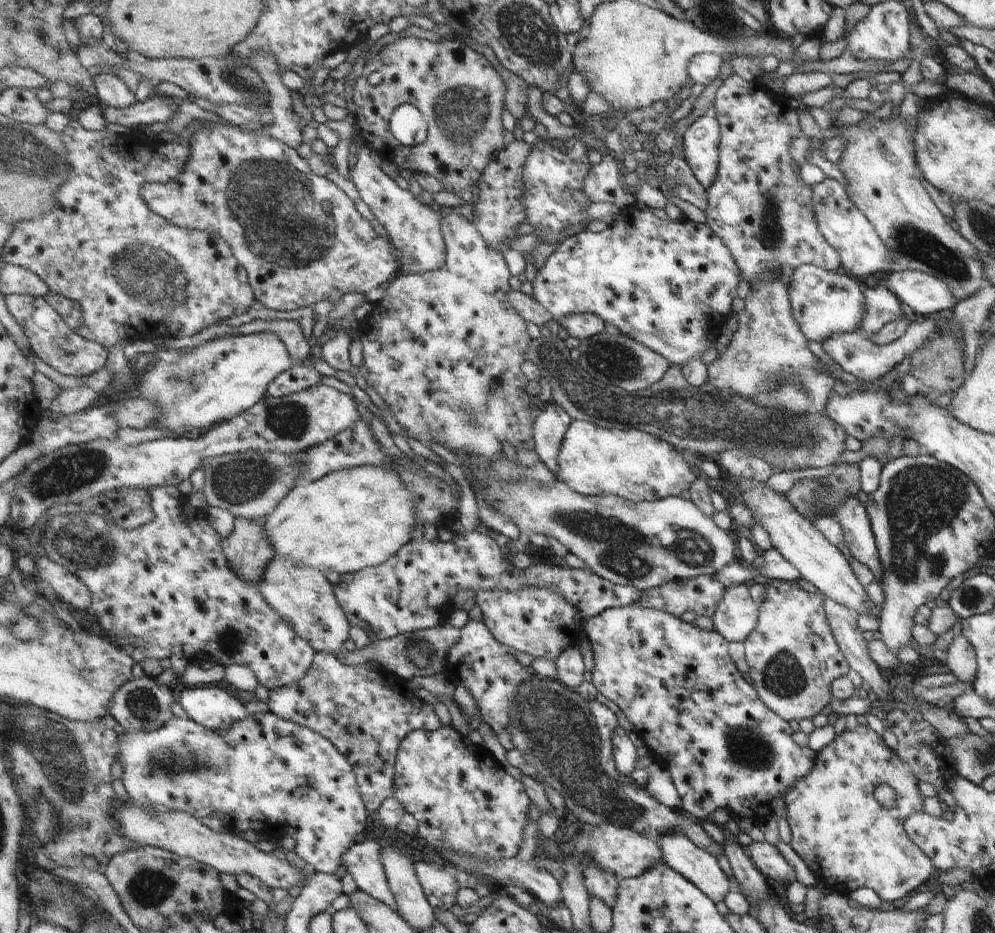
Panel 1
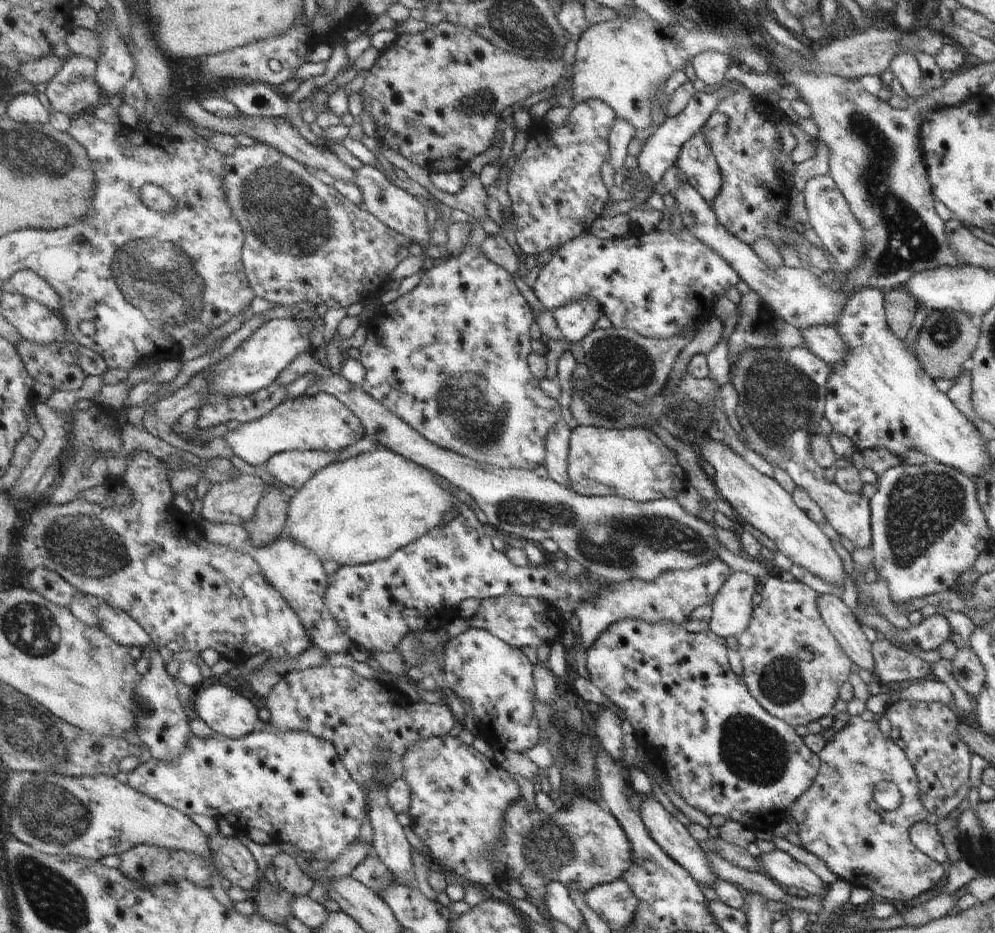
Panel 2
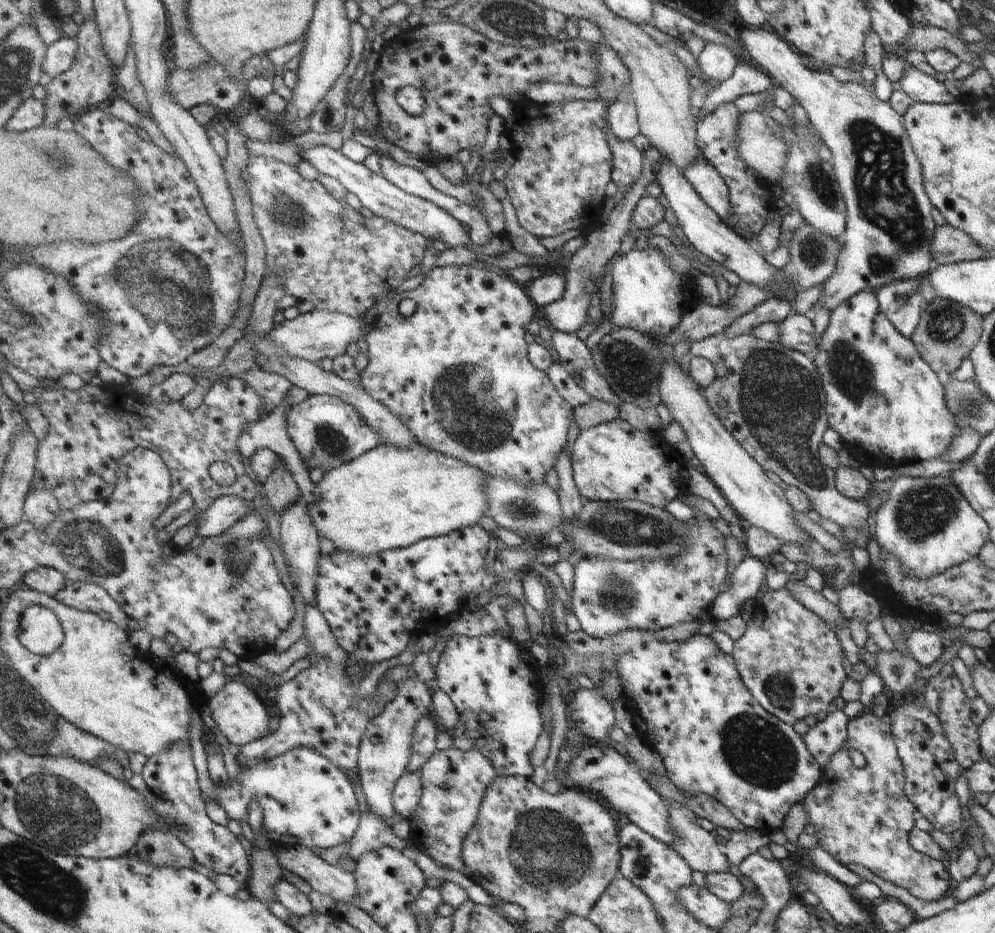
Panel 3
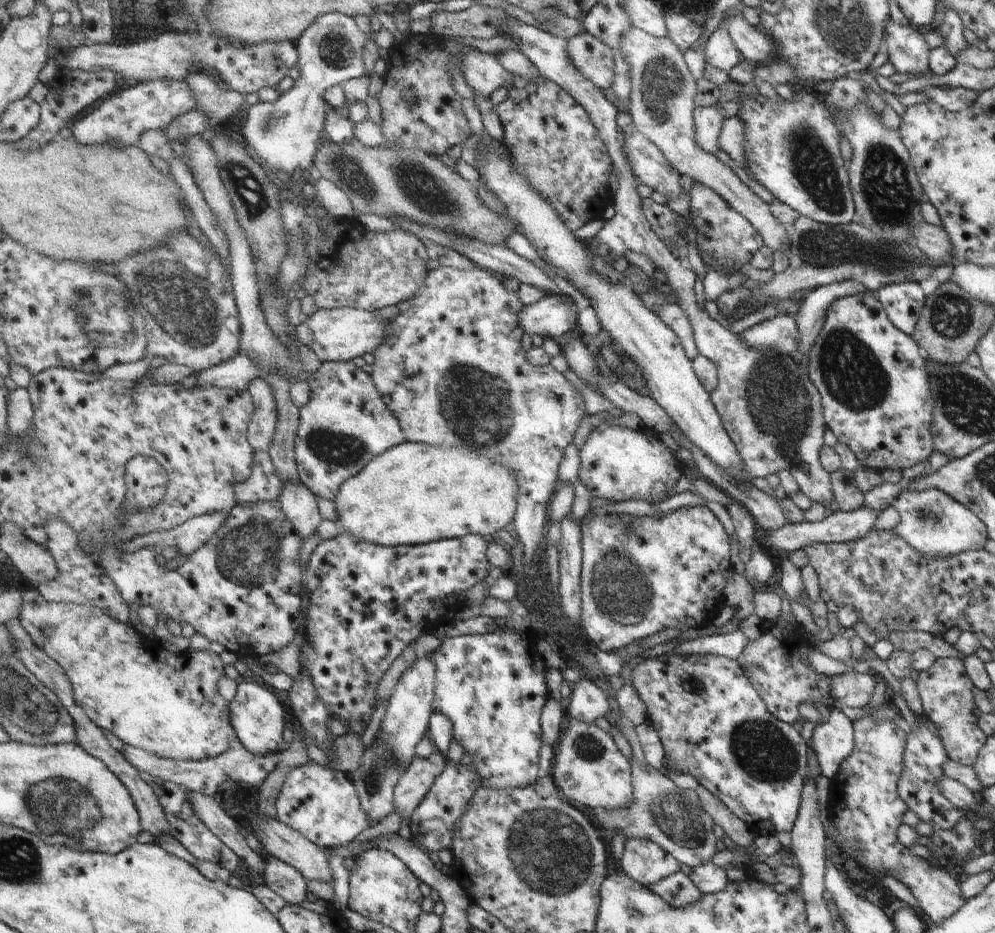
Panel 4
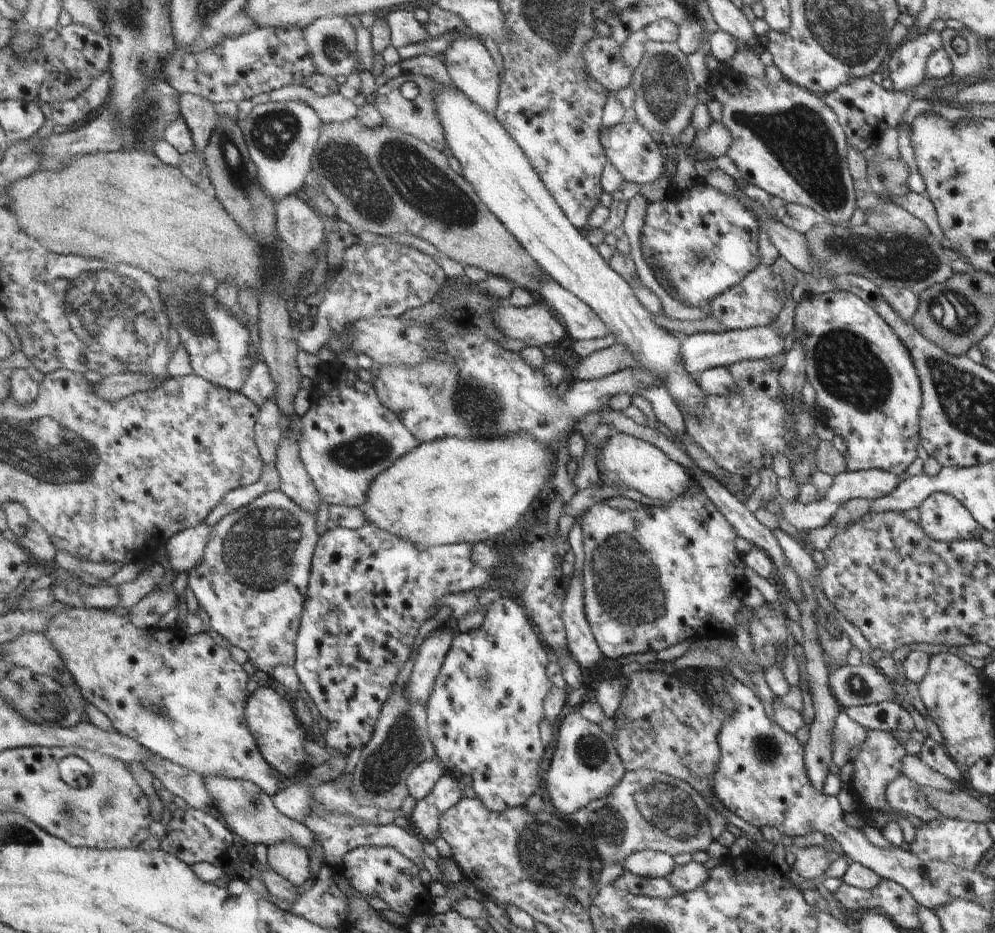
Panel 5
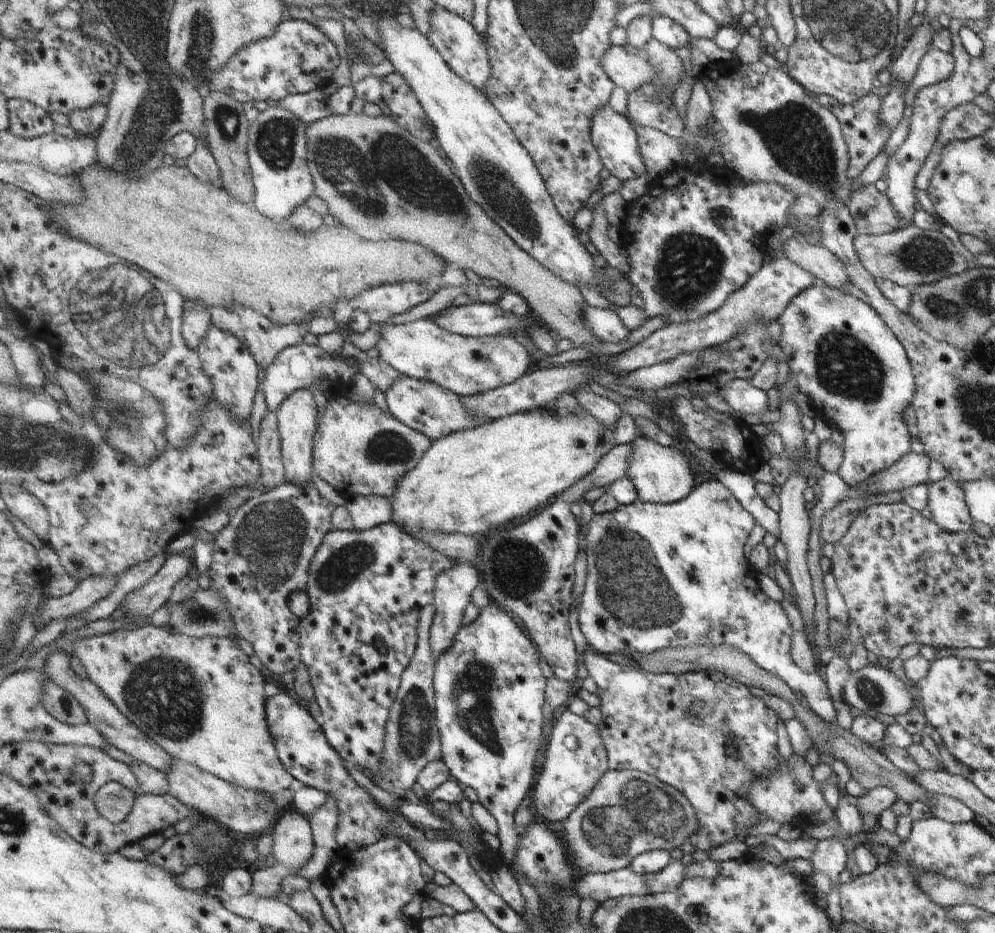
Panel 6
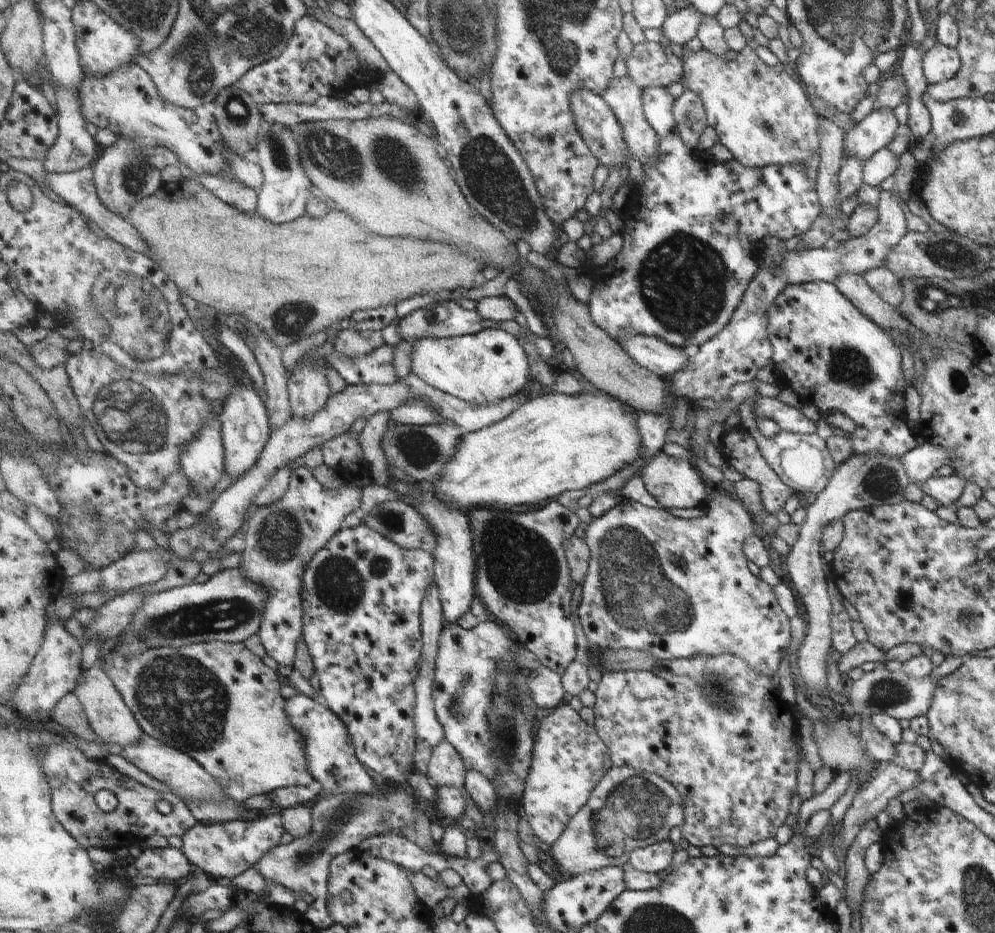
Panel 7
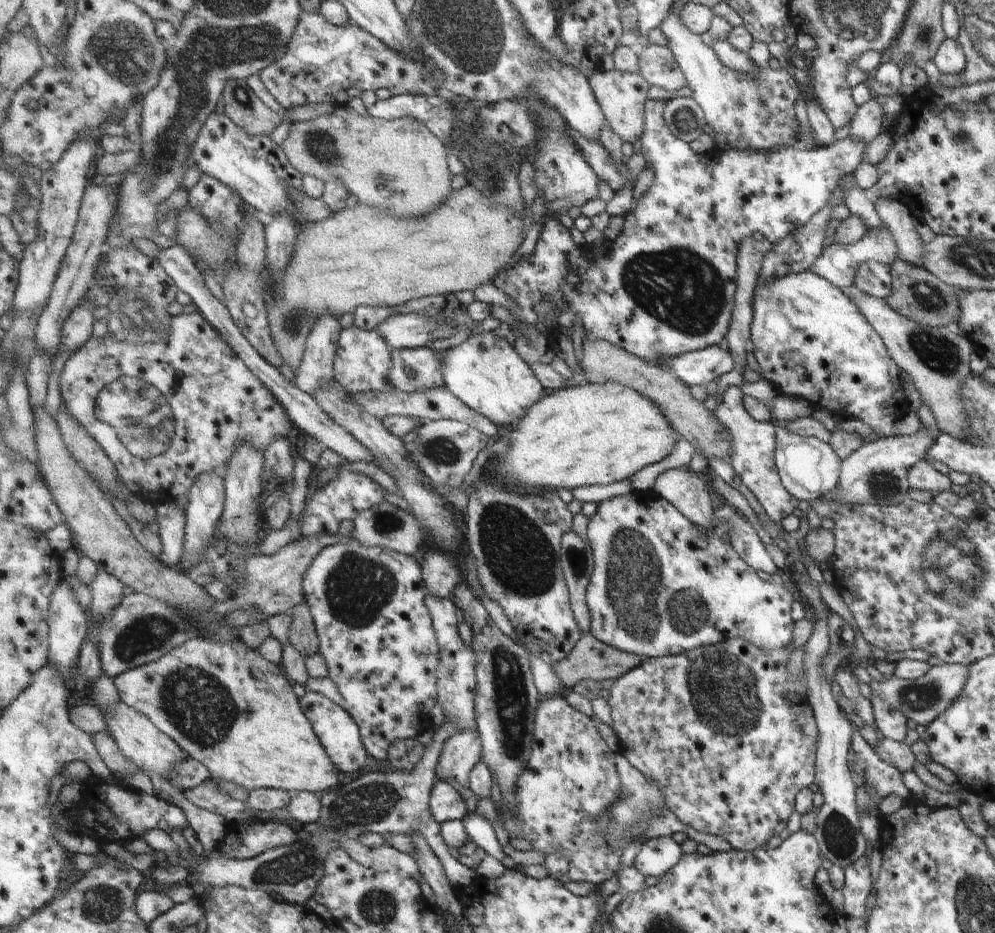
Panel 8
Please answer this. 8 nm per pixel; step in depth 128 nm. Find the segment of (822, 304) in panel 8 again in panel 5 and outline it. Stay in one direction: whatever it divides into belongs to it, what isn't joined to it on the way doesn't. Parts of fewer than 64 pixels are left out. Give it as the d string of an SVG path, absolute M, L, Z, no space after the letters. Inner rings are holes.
M832 291L819 294L819 296L803 295L800 302L797 302L795 305L793 312L791 334L794 340L803 342L803 352L805 352L805 358L803 358L805 380L810 384L815 393L815 403L813 404L814 417L829 428L835 436L841 436L841 438L843 438L846 446L845 452L842 454L845 463L844 472L857 472L865 469L883 469L885 472L891 472L891 474L899 475L903 473L907 466L915 460L917 454L915 451L917 444L919 444L919 427L917 422L919 418L917 418L917 414L919 414L919 404L921 404L919 378L917 378L913 361L905 345L901 344L899 338L893 334L893 330L885 324L885 320L883 320L873 308L849 292Z

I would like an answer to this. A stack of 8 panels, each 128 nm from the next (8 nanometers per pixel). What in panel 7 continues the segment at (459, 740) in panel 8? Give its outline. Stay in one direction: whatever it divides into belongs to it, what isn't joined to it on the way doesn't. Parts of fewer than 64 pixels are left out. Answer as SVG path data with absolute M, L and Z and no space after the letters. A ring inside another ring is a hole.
M447 738L441 740L441 744L433 749L427 768L427 775L435 787L465 788L467 784L465 776L468 770L465 768L465 760Z

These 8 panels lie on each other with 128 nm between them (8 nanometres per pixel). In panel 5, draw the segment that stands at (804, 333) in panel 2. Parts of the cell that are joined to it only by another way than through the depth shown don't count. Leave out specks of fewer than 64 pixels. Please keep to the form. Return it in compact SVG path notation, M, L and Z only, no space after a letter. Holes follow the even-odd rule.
M760 326L747 330L734 330L724 333L697 333L681 336L681 358L691 376L696 376L709 370L741 362L742 360L765 359L775 354L783 353L783 339L781 334L773 330L773 326Z

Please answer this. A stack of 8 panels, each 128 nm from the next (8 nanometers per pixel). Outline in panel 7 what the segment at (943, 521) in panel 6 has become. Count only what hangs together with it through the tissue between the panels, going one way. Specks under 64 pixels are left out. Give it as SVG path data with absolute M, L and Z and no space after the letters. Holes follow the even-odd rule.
M933 474L927 480L917 482L916 486L921 492L933 498L939 506L947 508L947 506L957 503L957 498L959 498L959 494L961 494L961 490L966 483L961 476L941 477Z

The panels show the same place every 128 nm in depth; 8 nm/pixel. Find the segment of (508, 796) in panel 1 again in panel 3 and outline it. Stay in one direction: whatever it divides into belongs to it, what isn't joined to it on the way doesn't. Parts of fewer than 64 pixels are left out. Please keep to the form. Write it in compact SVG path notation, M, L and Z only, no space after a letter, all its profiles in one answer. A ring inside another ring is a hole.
M451 747L442 751L437 748L420 772L423 776L424 795L415 814L408 819L409 840L440 866L446 865L465 875L463 842L479 822L485 792L493 786L498 776L497 769L493 768L493 763L480 750L474 748L463 751Z

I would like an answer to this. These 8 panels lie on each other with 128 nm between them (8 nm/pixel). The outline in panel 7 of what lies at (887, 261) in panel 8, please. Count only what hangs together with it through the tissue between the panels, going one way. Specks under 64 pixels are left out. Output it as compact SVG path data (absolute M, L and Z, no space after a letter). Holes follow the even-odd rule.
M883 190L879 192L877 209L877 222L861 236L850 238L845 242L839 242L834 248L817 248L805 250L801 254L791 254L791 251L783 255L783 280L787 284L803 284L807 282L823 281L833 284L833 280L839 274L859 274L877 267L883 267L883 260L891 246L899 244L903 235L908 231L903 202L895 194L889 194Z

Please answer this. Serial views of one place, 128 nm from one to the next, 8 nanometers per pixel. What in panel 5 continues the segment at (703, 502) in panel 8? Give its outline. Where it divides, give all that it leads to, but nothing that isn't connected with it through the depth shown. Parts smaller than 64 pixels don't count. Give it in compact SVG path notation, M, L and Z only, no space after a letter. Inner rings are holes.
M614 433L609 436L601 454L599 470L603 476L602 484L613 488L628 488L649 498L673 502L675 498L683 496L693 484L692 475L686 468L672 459L661 447L630 434Z

